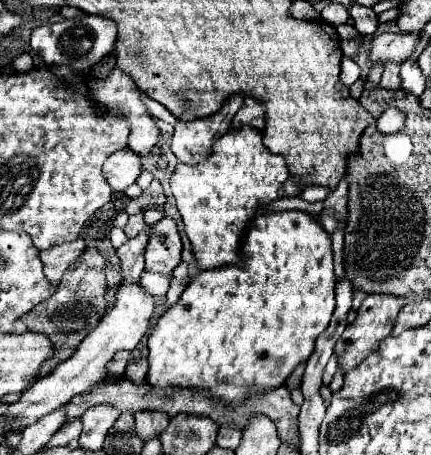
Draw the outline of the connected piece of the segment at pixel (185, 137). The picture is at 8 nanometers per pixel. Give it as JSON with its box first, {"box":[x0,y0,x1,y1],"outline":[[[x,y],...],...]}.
{"box":[172,96,242,164],"outline":[[[232,96],[226,100],[222,110],[208,118],[198,118],[192,122],[178,122],[172,136],[172,152],[184,164],[198,164],[212,152],[212,144],[230,128],[234,114],[242,106],[242,96]]]}

